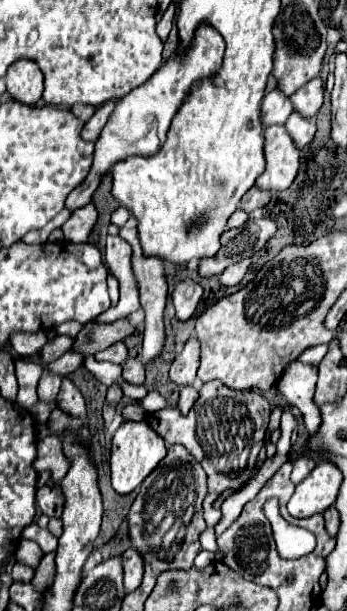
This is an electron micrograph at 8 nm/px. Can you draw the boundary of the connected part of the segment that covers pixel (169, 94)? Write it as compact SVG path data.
M199 26L195 30L195 42L191 42L191 50L183 54L185 58L175 58L175 52L161 64L161 68L149 78L149 82L143 82L123 98L115 102L115 110L107 124L103 126L97 142L95 142L95 154L93 164L87 174L87 178L67 196L65 206L69 210L81 208L91 202L91 196L95 188L101 182L101 176L115 164L121 162L127 156L147 156L153 154L167 136L167 130L171 128L171 120L177 114L179 106L183 104L183 98L187 98L187 90L199 82L199 78L207 78L207 74L215 74L219 68L219 62L223 60L223 38L217 30L211 30L209 26Z

